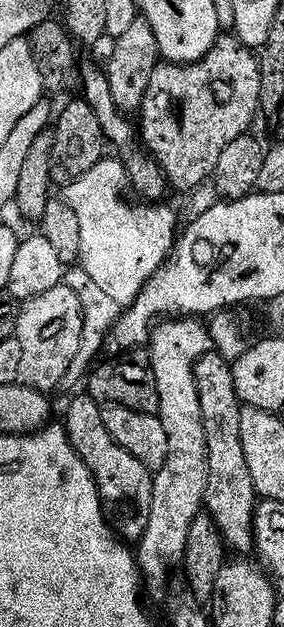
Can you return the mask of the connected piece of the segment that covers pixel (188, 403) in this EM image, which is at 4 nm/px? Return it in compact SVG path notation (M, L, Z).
M171 318L159 323L150 334L148 359L156 374L156 390L160 390L158 415L164 422L164 431L168 433L168 462L159 472L153 473L152 518L148 518L148 530L137 545L136 559L142 572L143 581L154 592L162 592L170 580L170 571L181 565L186 559L188 532L192 522L203 515L208 490L208 442L204 438L204 418L200 414L200 394L196 390L196 366L212 350L210 329L198 318Z

